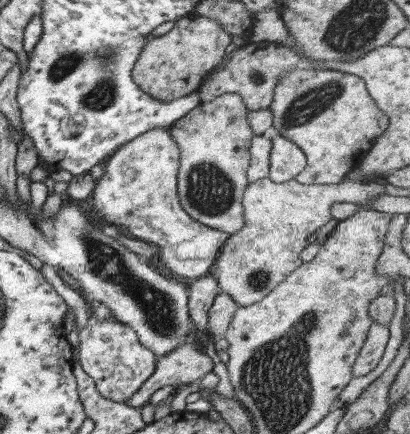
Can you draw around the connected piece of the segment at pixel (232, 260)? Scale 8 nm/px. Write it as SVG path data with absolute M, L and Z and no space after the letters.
M267 176L248 183L242 198L245 224L228 236L209 274L218 280L221 293L228 294L241 307L251 306L303 264L301 251L313 240L315 232L332 219L330 210L335 202L357 205L385 192L385 182L377 180L304 185L296 179L277 184Z

